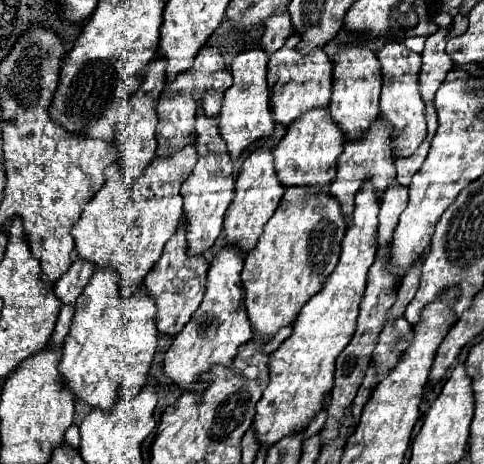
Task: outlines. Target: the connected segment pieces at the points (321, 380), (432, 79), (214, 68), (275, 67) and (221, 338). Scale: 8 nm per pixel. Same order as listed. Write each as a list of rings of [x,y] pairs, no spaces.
[[[366,180],[354,198],[354,212],[348,218],[338,266],[326,280],[326,286],[304,304],[294,322],[292,336],[284,340],[270,358],[270,382],[256,406],[254,416],[254,430],[260,446],[272,446],[280,438],[306,428],[322,408],[324,394],[332,390],[334,362],[354,334],[360,302],[366,290],[366,274],[378,248],[378,212],[380,196],[372,182]]]
[[[448,28],[438,30],[436,34],[426,38],[426,46],[422,52],[422,70],[418,74],[418,88],[424,102],[434,100],[438,86],[444,82],[450,68],[454,68],[454,62],[444,52],[444,36],[448,34]]]
[[[204,46],[196,58],[190,70],[182,72],[176,76],[174,82],[166,82],[164,90],[158,98],[156,104],[156,114],[158,114],[158,128],[156,128],[156,140],[158,140],[158,150],[156,154],[160,156],[170,156],[182,146],[186,146],[188,138],[194,134],[194,114],[196,114],[196,100],[204,102],[204,110],[208,114],[218,114],[220,112],[220,102],[222,102],[222,92],[232,84],[232,76],[218,52],[218,48]]]
[[[292,34],[286,38],[284,46],[270,54],[268,62],[268,88],[270,88],[270,104],[274,112],[274,122],[280,122],[288,126],[294,122],[300,114],[328,106],[330,94],[332,94],[332,62],[326,56],[324,48],[316,48],[310,54],[298,52],[300,36]]]
[[[234,244],[224,246],[214,256],[208,270],[204,300],[166,352],[164,372],[172,382],[176,382],[184,390],[202,390],[204,384],[200,382],[198,376],[204,374],[212,364],[228,366],[238,354],[238,348],[246,344],[252,336],[252,326],[244,306],[244,288],[240,280],[242,266],[244,266],[242,252]]]

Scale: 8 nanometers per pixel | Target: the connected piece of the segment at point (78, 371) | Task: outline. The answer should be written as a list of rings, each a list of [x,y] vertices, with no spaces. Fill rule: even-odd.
[[[102,266],[102,268],[94,270],[90,282],[86,284],[84,292],[76,300],[72,328],[70,328],[70,334],[66,336],[58,370],[78,400],[84,400],[90,406],[96,406],[102,410],[110,410],[110,406],[120,396],[122,382],[126,382],[128,388],[134,388],[134,392],[138,392],[146,384],[156,346],[158,346],[158,328],[156,328],[156,302],[154,302],[154,298],[150,298],[140,288],[136,290],[136,294],[132,298],[122,298],[116,270],[112,266]]]

